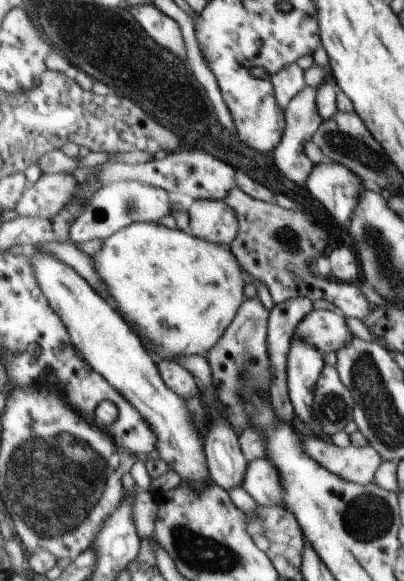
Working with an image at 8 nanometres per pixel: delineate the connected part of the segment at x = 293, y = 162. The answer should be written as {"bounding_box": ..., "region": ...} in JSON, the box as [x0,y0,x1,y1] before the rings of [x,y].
{"bounding_box":[272,85,323,183],"region":[[[307,85],[296,97],[293,97],[288,109],[285,109],[284,112],[287,126],[283,141],[272,153],[273,162],[276,167],[280,167],[280,171],[284,171],[284,175],[288,179],[292,179],[296,183],[306,183],[315,164],[306,157],[304,145],[306,145],[306,141],[312,140],[323,122],[320,113],[318,113],[318,107],[316,107],[316,88]]]}

